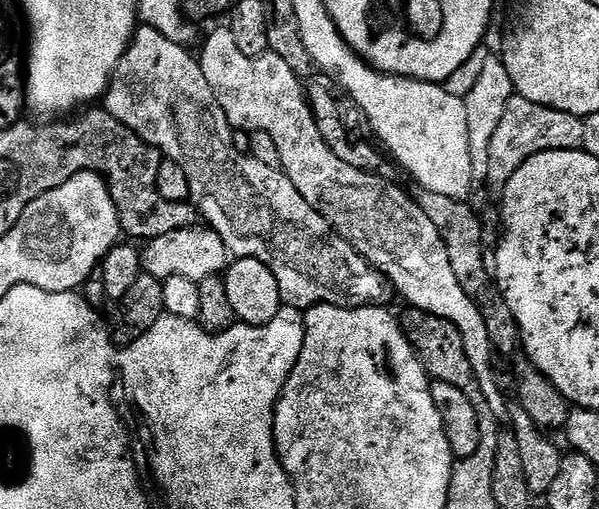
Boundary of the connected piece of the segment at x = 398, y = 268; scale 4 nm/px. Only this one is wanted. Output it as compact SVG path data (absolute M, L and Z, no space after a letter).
M222 25L217 31L212 31L208 35L208 40L204 43L204 48L198 51L200 60L200 68L202 73L206 73L206 81L210 81L210 89L214 89L214 97L218 101L218 105L222 109L222 113L226 113L230 126L240 128L244 131L265 131L270 133L270 137L274 137L274 141L278 144L278 157L280 158L280 167L285 175L290 177L290 181L294 181L294 189L298 189L298 193L302 193L302 197L306 197L306 201L316 210L319 215L328 223L332 224L332 230L338 232L343 239L349 243L368 262L369 265L375 267L385 280L405 299L405 304L408 307L417 307L419 311L426 313L434 313L438 317L448 319L458 329L458 333L462 333L462 341L466 345L466 357L470 357L470 365L474 369L474 373L478 377L478 385L482 385L482 393L486 393L486 401L490 401L490 413L494 413L497 421L507 420L508 409L510 406L509 400L504 400L504 395L500 392L500 387L496 384L496 375L492 372L492 355L494 356L494 348L490 341L490 333L486 333L486 321L482 321L482 313L478 313L476 308L476 299L473 296L468 296L464 292L464 287L460 284L460 279L456 276L458 272L457 264L450 261L446 245L442 241L442 237L438 233L438 229L434 229L434 225L430 222L430 217L426 217L426 213L422 213L422 209L416 203L415 198L411 194L407 195L402 188L399 187L399 182L391 179L383 179L381 175L371 175L362 169L354 169L354 165L346 165L346 161L338 161L338 157L334 157L334 152L331 151L330 145L326 145L326 141L322 141L322 133L318 133L318 125L316 118L312 112L311 105L308 104L308 96L306 94L305 84L300 76L294 73L294 69L290 69L290 65L286 65L286 61L282 61L282 57L267 53L260 56L246 56L238 49L237 42L234 41L234 33L227 26Z

